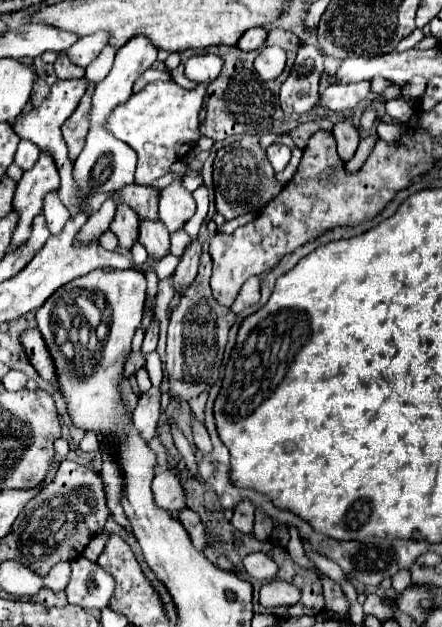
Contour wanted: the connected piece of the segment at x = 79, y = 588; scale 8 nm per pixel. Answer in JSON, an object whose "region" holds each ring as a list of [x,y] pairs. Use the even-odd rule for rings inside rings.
{"region":[[[83,556],[71,560],[71,568],[71,580],[65,588],[67,602],[85,610],[107,608],[107,602],[113,594],[113,578]]]}

